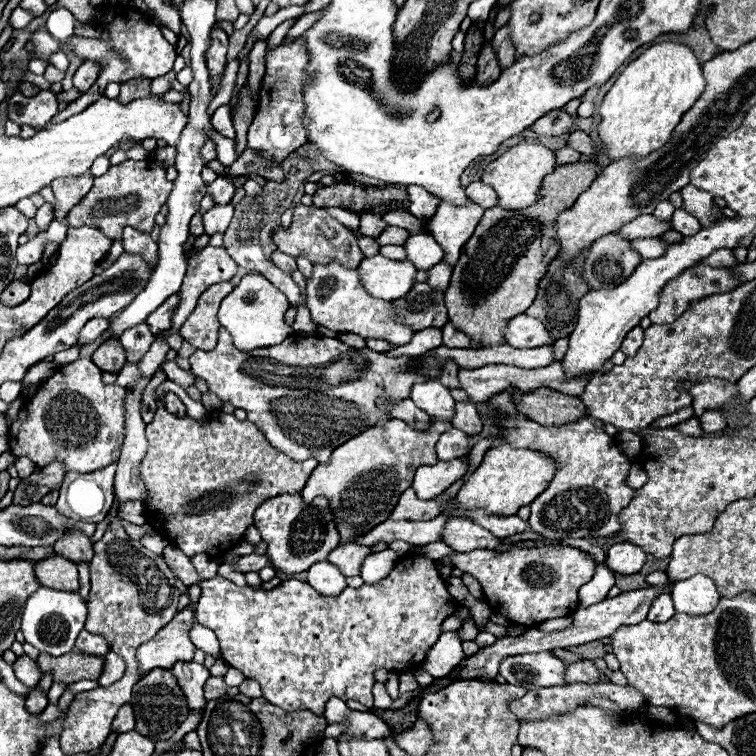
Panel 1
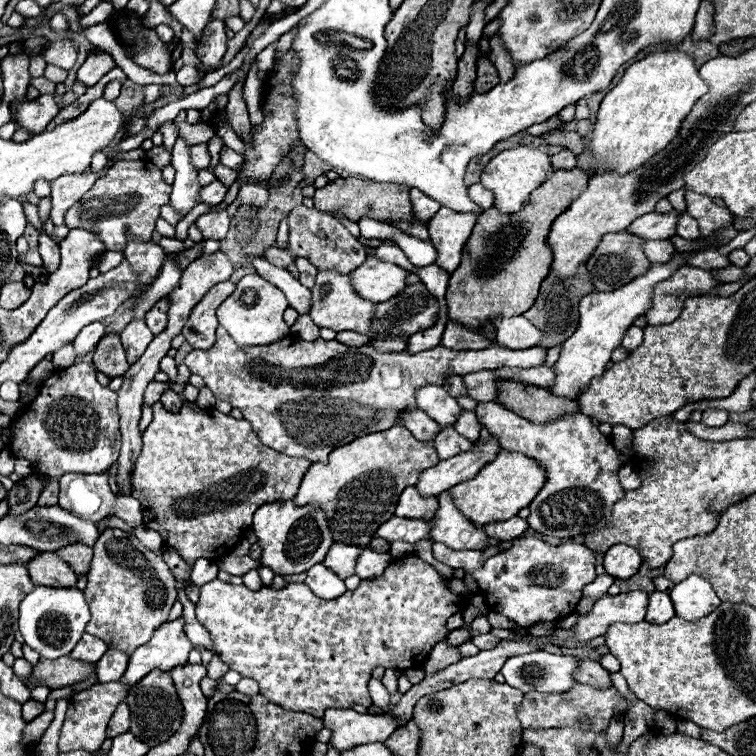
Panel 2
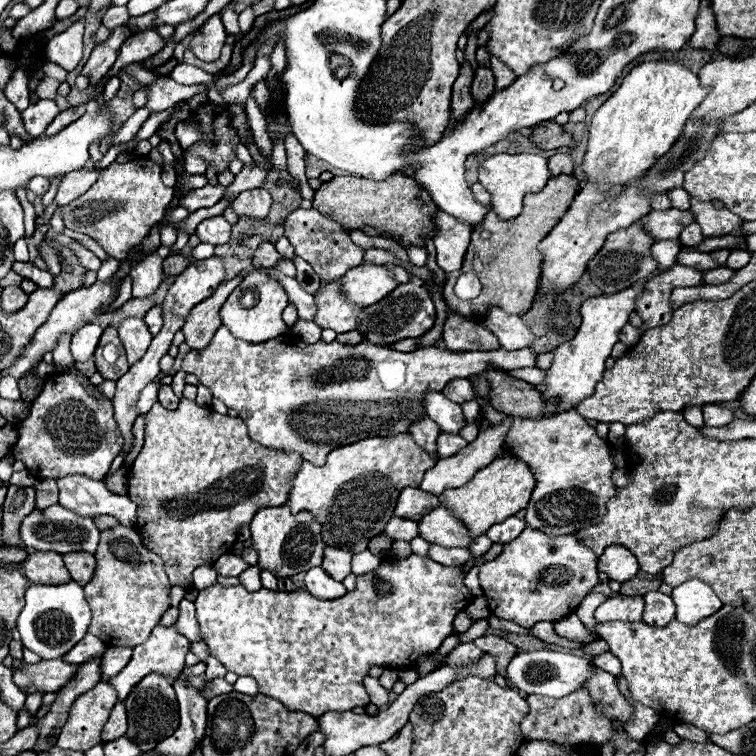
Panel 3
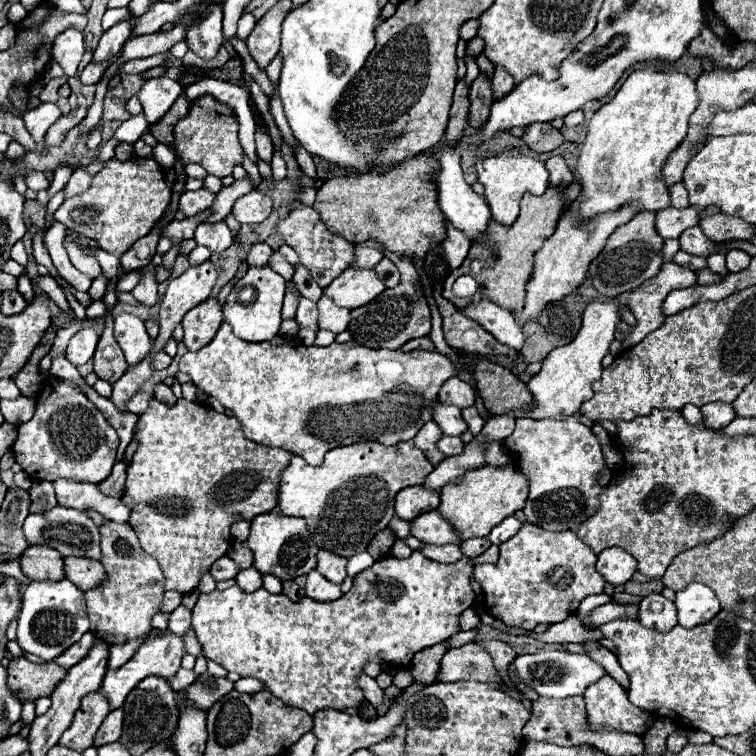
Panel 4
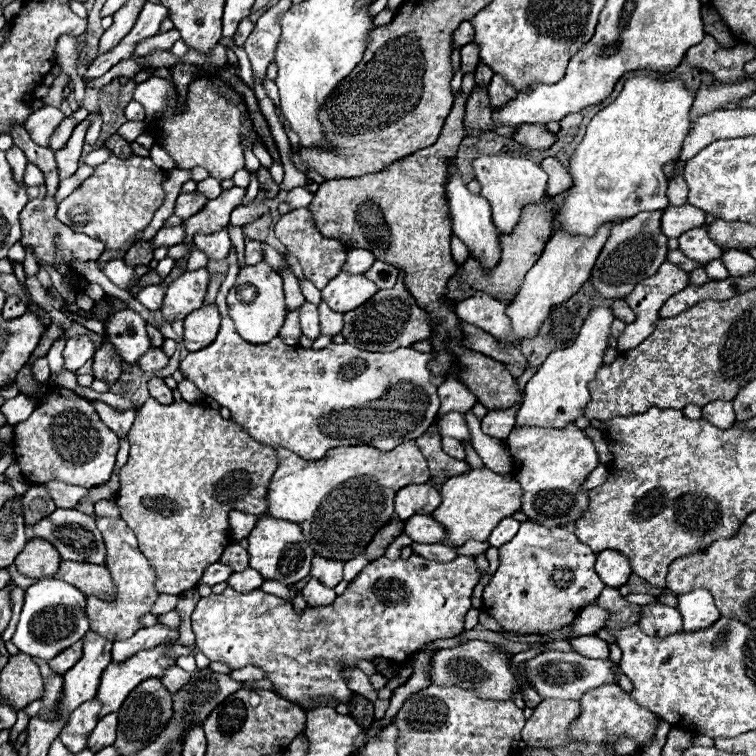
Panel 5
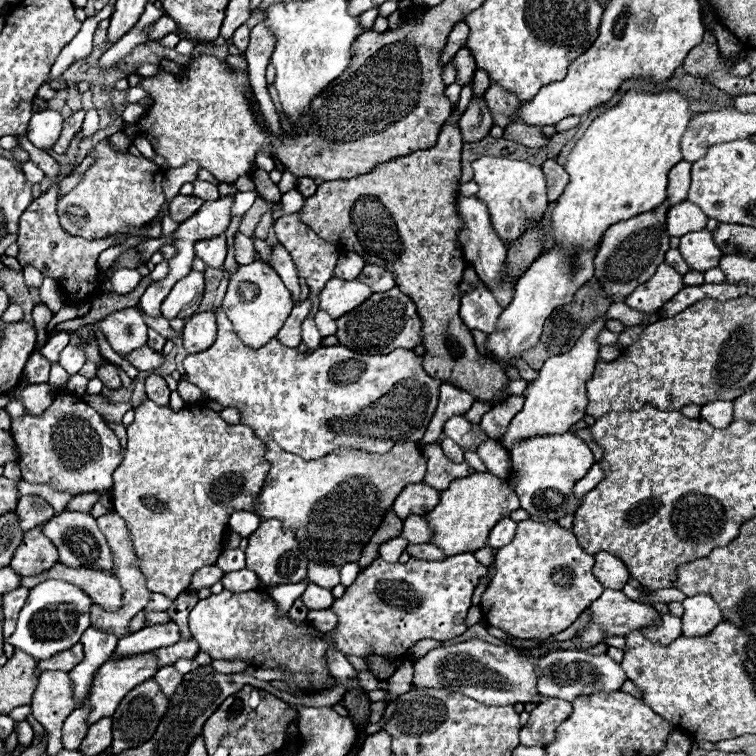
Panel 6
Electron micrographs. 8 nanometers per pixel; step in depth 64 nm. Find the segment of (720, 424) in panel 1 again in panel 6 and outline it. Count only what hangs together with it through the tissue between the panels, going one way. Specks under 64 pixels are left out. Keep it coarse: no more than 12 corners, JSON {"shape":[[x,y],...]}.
{"shape":[[732,402],[704,404],[700,418],[716,428],[734,420]]}

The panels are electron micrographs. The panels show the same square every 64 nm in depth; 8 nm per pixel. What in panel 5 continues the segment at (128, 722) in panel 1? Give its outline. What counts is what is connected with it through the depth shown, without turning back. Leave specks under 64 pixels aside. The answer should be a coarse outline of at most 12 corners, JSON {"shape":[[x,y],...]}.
{"shape":[[118,714],[100,718],[88,738],[88,750],[114,744]]}

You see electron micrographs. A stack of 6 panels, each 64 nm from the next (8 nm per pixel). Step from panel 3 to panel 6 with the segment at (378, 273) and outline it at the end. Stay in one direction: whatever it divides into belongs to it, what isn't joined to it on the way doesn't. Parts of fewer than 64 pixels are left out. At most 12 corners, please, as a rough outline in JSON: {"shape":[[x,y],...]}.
{"shape":[[330,278],[318,310],[340,318],[360,306],[370,288],[360,280]]}

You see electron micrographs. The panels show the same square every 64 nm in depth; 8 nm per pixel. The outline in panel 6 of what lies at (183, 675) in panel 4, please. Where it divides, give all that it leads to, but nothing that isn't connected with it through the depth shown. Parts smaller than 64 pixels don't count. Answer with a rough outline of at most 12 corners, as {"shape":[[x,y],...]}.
{"shape":[[164,666],[154,676],[164,696],[172,696],[182,674]]}

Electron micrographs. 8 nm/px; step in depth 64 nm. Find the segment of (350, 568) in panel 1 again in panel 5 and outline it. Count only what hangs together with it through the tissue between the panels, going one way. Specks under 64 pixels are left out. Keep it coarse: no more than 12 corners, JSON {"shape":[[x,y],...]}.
{"shape":[[312,560],[310,576],[322,584],[342,582],[342,562]]}

